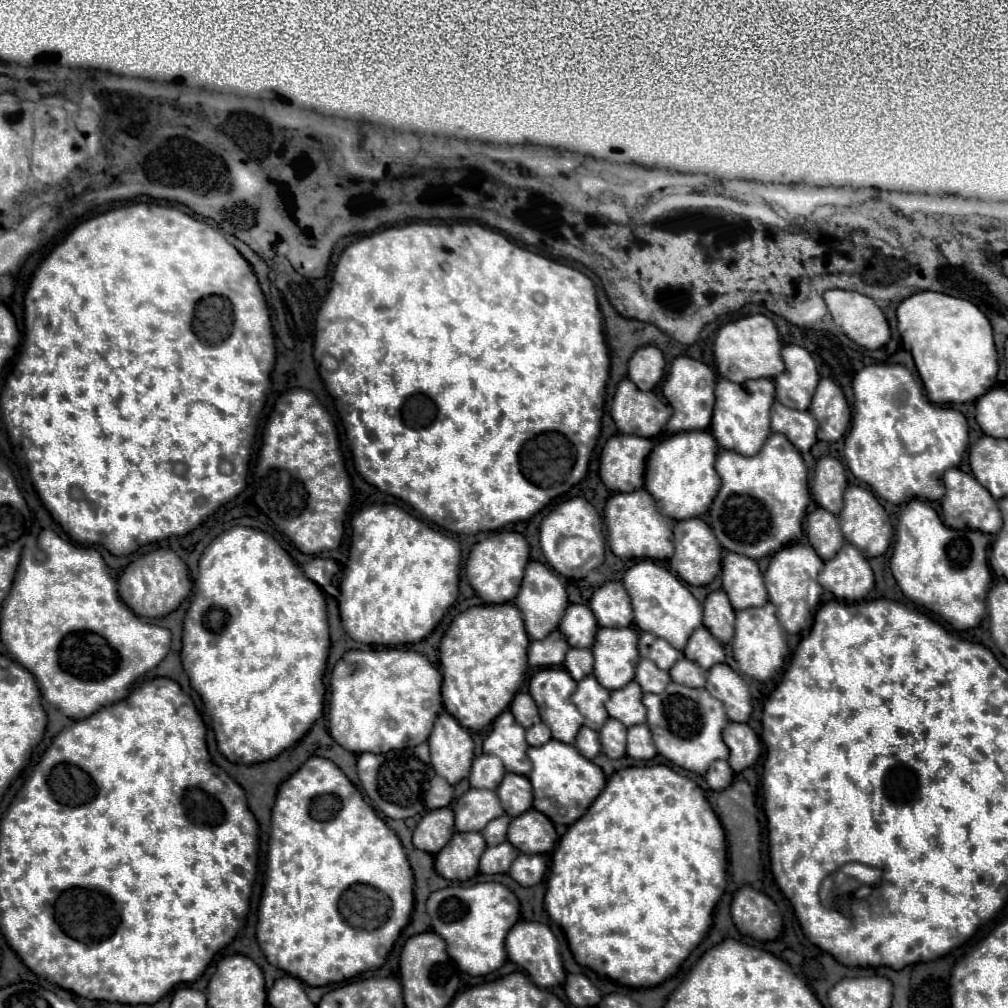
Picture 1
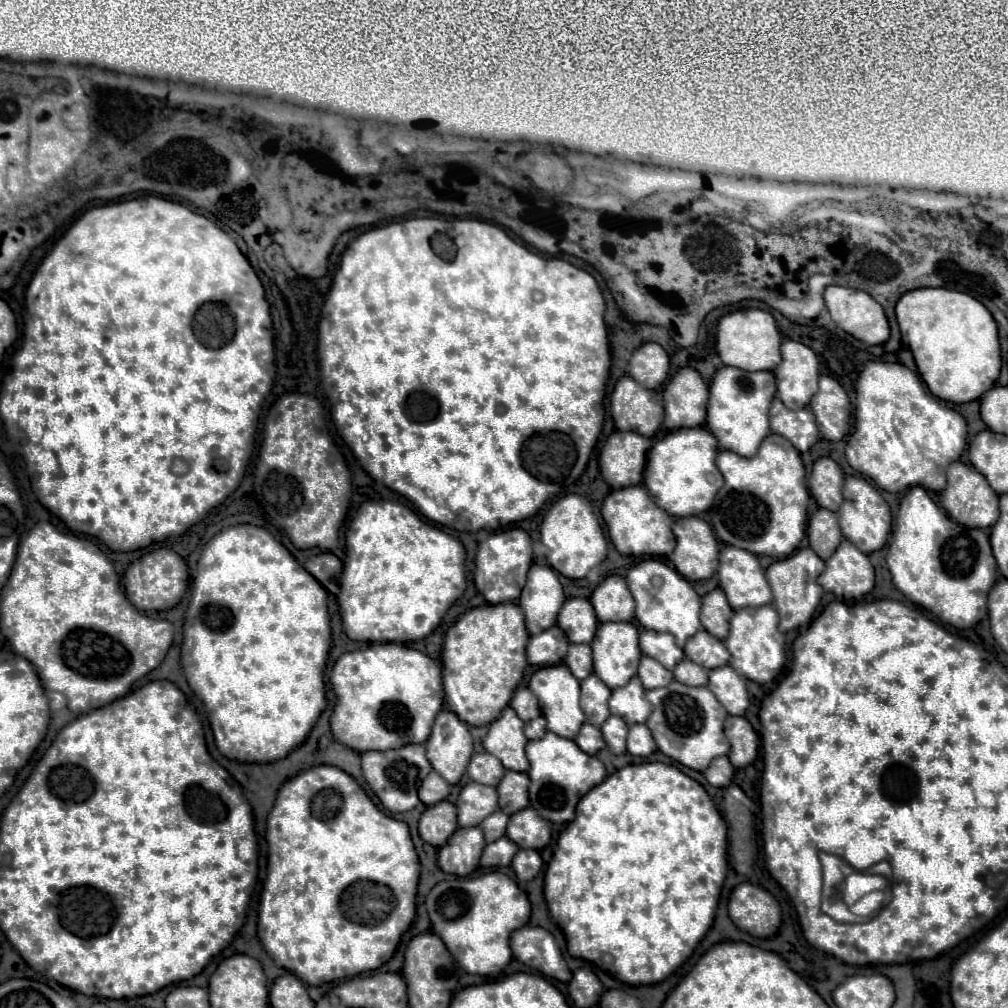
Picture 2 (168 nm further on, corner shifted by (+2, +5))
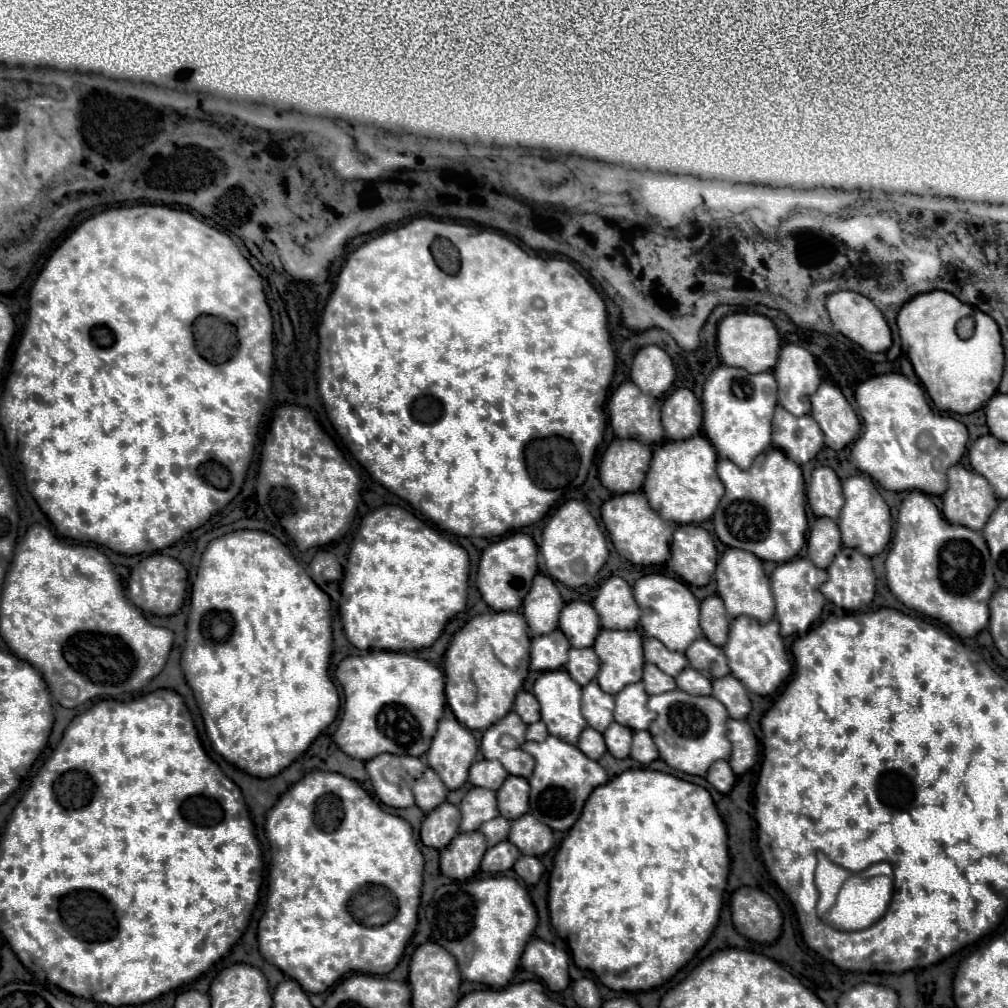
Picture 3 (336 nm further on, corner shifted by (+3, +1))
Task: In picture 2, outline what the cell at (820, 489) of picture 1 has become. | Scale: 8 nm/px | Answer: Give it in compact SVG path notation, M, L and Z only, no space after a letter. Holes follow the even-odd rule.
M821 457L813 465L813 473L809 477L809 491L815 501L831 511L837 511L843 497L843 471L831 457Z

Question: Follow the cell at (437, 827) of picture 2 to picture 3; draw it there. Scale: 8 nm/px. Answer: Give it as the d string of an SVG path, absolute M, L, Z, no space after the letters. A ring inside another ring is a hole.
M442 803L424 817L420 837L426 847L444 849L456 835L460 825L460 809L452 803Z

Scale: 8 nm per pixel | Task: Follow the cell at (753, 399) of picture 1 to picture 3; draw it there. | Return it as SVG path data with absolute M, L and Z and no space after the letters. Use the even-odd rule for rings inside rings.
M720 365L704 383L704 433L720 459L734 461L740 469L750 469L756 455L770 447L772 415L776 407L776 379L772 373L748 373L740 367Z

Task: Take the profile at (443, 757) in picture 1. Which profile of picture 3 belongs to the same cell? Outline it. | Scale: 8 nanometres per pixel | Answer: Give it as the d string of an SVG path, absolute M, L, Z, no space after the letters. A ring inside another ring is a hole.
M442 719L426 759L448 789L460 789L468 779L468 769L476 753L478 743L470 729L460 725L456 719Z

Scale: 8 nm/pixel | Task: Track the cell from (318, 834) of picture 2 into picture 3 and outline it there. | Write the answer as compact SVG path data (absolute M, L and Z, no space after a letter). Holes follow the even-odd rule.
M312 771L306 777L302 777L296 785L292 785L278 799L278 803L268 811L266 838L269 842L271 861L267 867L270 872L268 901L266 901L268 909L258 923L258 949L260 949L262 957L268 963L276 965L290 979L298 981L302 985L302 989L306 989L306 993L322 993L348 973L372 973L372 975L390 973L398 965L398 961L404 953L404 947L413 937L414 929L418 925L418 905L420 905L424 857L416 847L410 823L398 815L390 815L390 813L382 811L378 807L378 803L354 779L348 779L340 773L330 773L330 771Z

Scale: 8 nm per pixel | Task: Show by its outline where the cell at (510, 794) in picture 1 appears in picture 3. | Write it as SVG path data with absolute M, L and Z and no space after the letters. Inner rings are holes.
M508 775L502 787L498 789L498 809L506 819L518 819L528 811L530 785L524 777Z

